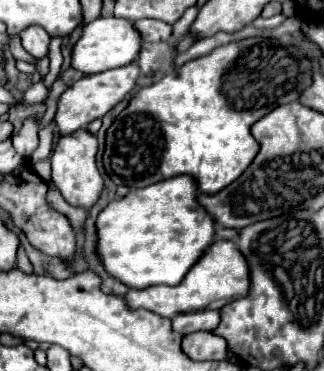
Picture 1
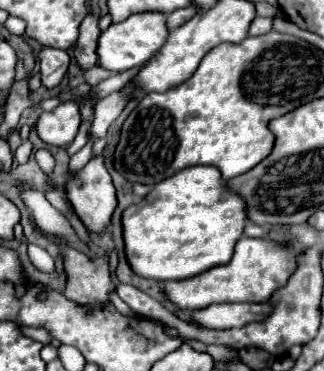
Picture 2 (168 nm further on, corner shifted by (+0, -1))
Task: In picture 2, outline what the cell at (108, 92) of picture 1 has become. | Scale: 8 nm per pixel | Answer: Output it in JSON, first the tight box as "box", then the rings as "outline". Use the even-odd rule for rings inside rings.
{"box":[36,101,80,147],"outline":[[[66,101],[62,105],[58,105],[52,113],[44,111],[40,113],[40,117],[36,119],[36,133],[38,137],[48,143],[48,145],[56,145],[56,147],[66,147],[74,141],[78,127],[80,127],[80,109],[78,109],[78,101]]]}

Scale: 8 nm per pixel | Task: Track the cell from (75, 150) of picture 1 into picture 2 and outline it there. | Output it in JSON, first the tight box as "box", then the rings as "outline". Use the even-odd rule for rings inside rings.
{"box":[68,157,118,233],"outline":[[[92,157],[84,169],[68,175],[68,199],[88,231],[104,233],[110,227],[118,199],[102,157]]]}

